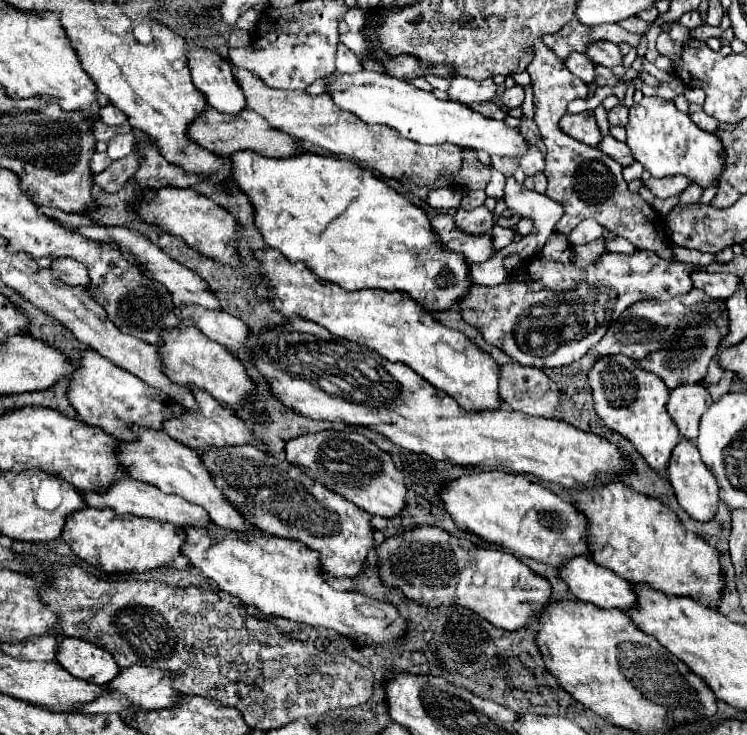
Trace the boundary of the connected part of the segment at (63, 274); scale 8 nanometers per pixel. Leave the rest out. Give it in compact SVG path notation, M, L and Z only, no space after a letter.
M58 258L52 264L52 274L60 278L68 286L88 286L90 278L86 272L86 266L72 258Z

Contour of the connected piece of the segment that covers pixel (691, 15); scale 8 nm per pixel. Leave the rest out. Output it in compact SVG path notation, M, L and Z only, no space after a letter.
M688 12L688 14L682 14L682 18L680 18L680 22L686 26L686 28L696 28L696 26L702 26L704 24L704 20L702 20L702 16L700 16L700 12Z

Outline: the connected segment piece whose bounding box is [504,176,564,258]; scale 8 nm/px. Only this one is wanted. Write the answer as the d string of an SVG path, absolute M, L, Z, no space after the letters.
M506 176L506 186L504 186L504 202L510 214L518 214L522 218L530 218L534 222L534 230L520 240L524 244L522 248L510 248L510 254L520 254L522 258L530 258L538 254L548 236L554 232L556 222L562 218L564 210L558 202L550 200L544 194L536 194L534 190L524 188L514 180L514 176Z

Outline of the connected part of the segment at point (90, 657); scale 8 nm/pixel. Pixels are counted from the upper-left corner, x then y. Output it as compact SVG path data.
M62 638L56 662L72 676L98 686L104 686L120 672L110 652L80 638Z

